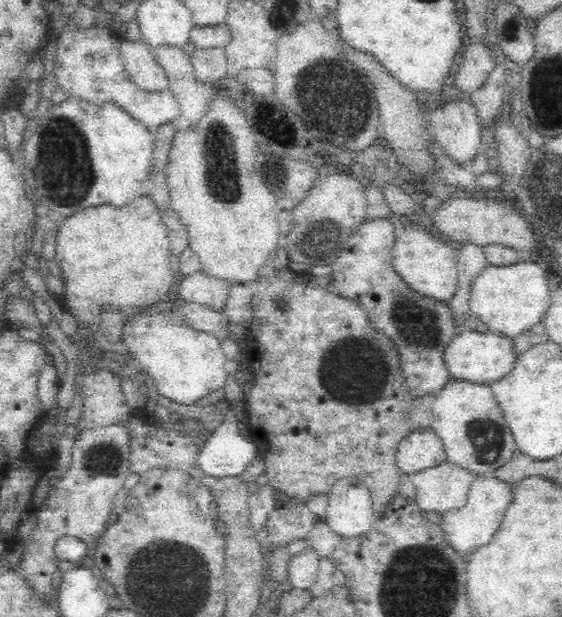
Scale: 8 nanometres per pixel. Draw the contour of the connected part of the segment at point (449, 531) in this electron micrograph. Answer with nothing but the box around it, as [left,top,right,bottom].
[436,475,513,558]

